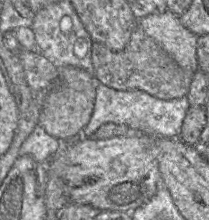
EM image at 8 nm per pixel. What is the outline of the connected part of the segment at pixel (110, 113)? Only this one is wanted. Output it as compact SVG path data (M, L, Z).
M97 82L92 115L82 134L85 138L91 138L101 125L113 123L115 125L125 124L134 133L179 138L181 126L189 108L190 104L186 96L173 100L162 100L144 91L119 91Z

